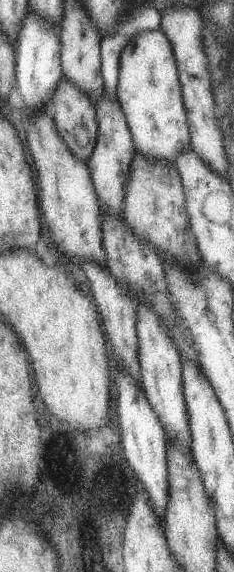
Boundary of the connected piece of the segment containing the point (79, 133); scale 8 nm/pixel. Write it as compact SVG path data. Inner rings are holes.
M65 75L61 77L55 93L53 93L53 105L55 105L55 115L53 115L54 123L61 135L61 139L65 141L69 151L83 163L87 164L93 150L95 149L98 136L98 119L96 116L96 104L83 91L79 91L79 87L75 83L71 83Z

